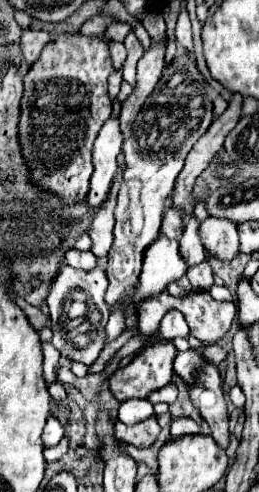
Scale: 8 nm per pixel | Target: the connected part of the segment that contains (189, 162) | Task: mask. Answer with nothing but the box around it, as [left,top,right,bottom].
[173,93,243,223]

